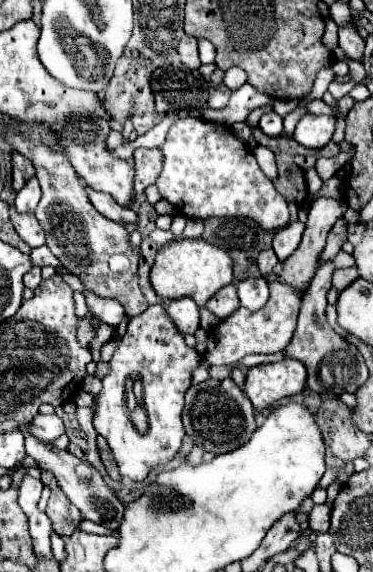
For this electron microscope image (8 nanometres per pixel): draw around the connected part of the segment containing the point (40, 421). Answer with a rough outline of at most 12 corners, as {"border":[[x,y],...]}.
{"border":[[37,414],[29,430],[41,442],[53,442],[65,434],[57,414]]}

